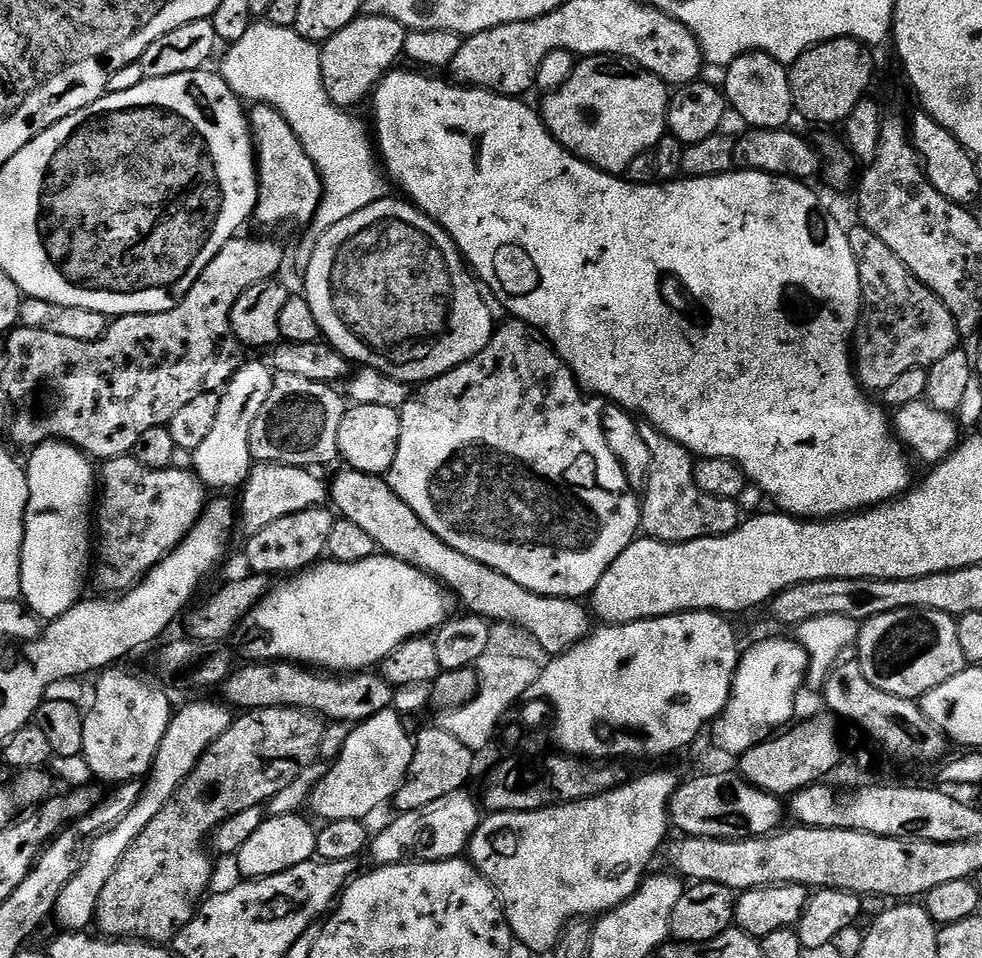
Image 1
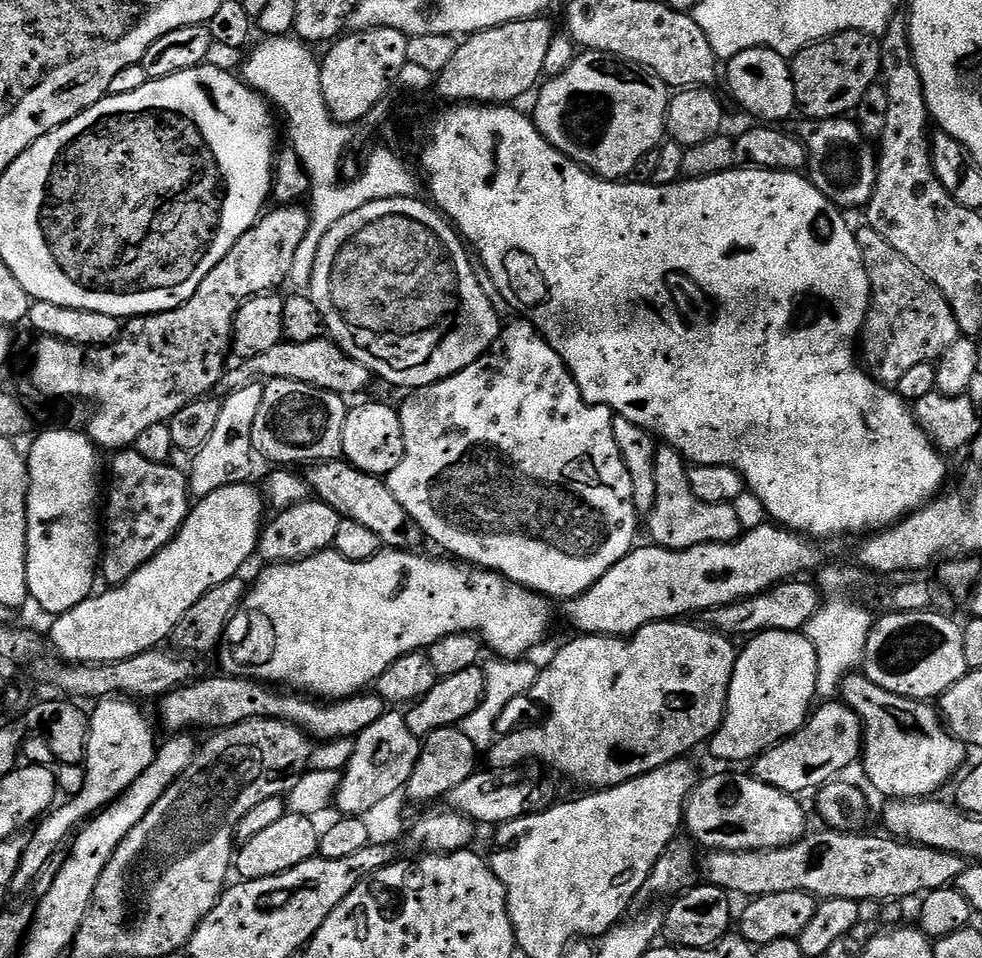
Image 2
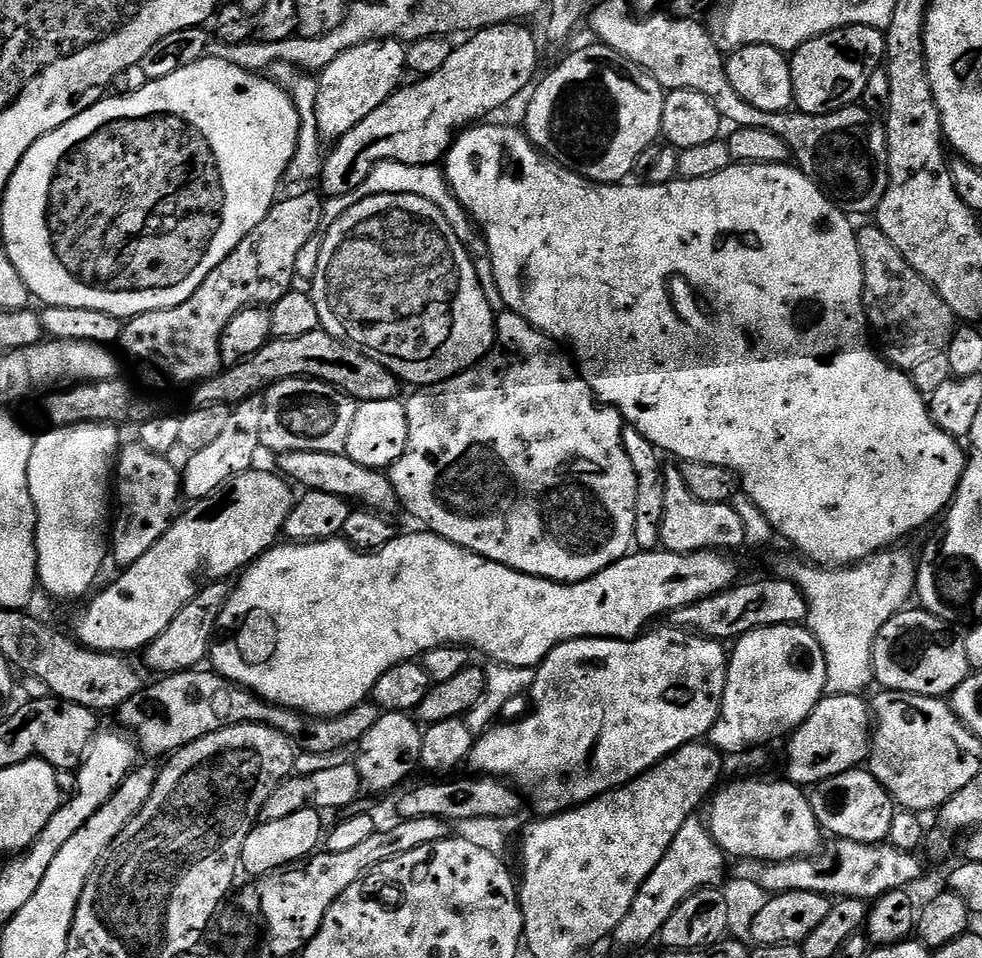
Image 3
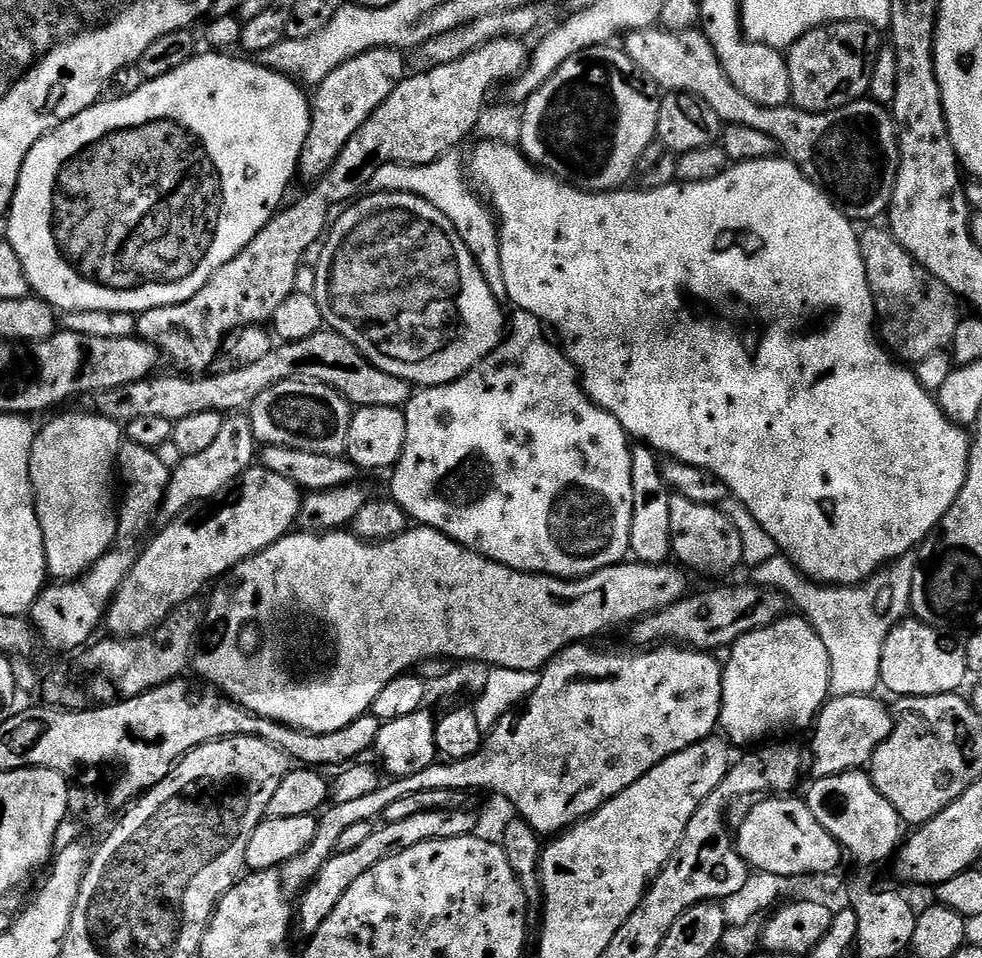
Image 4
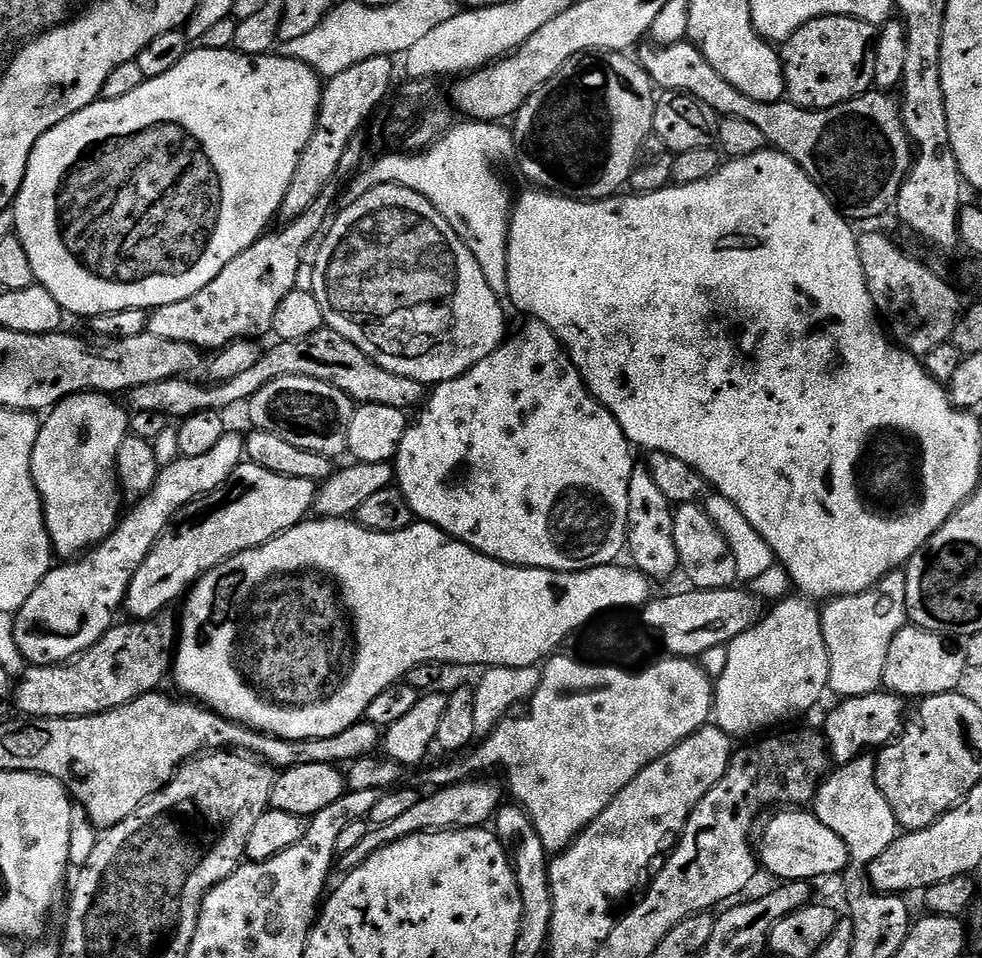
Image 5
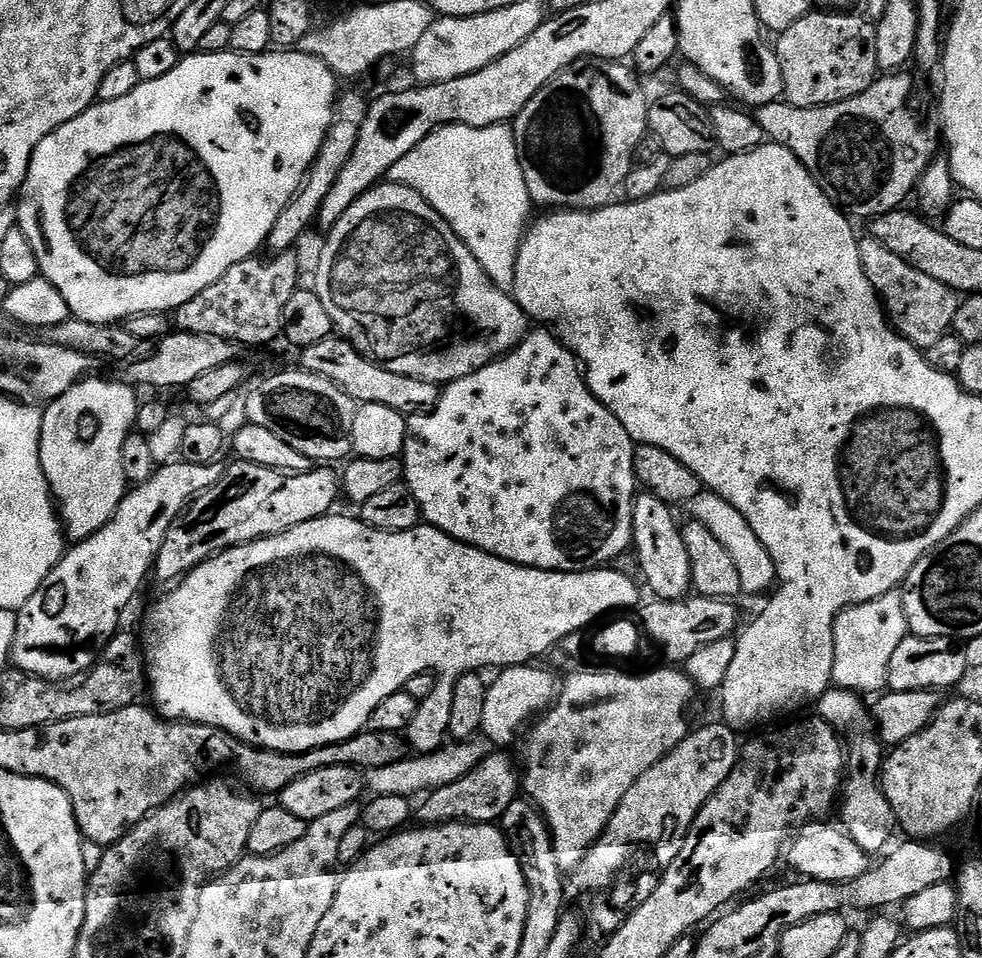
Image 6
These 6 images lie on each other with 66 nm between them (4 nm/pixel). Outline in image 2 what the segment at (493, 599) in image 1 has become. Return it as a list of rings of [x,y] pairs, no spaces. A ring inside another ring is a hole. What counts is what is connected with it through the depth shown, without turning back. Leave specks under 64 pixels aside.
[[[339,459],[313,463],[307,469],[306,479],[309,489],[318,499],[334,506],[341,518],[362,522],[362,526],[374,530],[374,534],[380,536],[380,543],[385,549],[416,550],[421,547],[420,527],[409,518],[406,510],[402,510],[402,506],[398,506],[398,498],[394,498],[394,494],[381,477],[366,474]]]

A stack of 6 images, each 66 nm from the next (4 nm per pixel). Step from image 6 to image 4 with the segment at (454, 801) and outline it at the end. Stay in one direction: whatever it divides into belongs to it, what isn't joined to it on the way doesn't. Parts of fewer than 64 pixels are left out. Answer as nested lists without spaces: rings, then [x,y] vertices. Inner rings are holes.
[[[464,810],[423,812],[413,814],[411,818],[401,818],[399,822],[381,823],[379,826],[373,827],[370,838],[362,841],[356,849],[337,852],[335,856],[330,857],[299,897],[299,931],[301,928],[305,934],[317,932],[322,926],[322,922],[326,922],[326,918],[334,910],[334,906],[338,906],[342,894],[346,894],[346,890],[350,890],[350,886],[354,882],[358,882],[358,878],[362,878],[362,874],[366,874],[366,870],[378,866],[378,862],[382,862],[394,854],[402,854],[402,850],[410,850],[410,846],[418,846],[422,842],[473,835],[477,831],[475,814],[460,811]]]

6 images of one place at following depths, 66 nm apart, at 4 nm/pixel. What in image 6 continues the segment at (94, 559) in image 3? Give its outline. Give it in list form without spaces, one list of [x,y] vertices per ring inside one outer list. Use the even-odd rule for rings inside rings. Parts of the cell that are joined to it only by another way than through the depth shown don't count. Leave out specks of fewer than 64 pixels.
[[[89,375],[77,384],[72,384],[70,390],[43,409],[40,465],[48,479],[48,487],[54,493],[64,535],[72,542],[90,538],[112,520],[118,506],[124,501],[124,493],[130,488],[130,481],[122,470],[122,446],[136,428],[137,389],[123,379],[103,380],[96,375]]]

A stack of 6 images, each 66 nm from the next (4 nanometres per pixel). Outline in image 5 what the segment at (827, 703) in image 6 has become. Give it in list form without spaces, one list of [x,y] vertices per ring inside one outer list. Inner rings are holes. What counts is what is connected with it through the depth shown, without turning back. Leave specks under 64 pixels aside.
[[[857,756],[849,764],[839,765],[835,771],[821,783],[810,805],[811,811],[822,822],[822,826],[830,826],[830,830],[834,830],[834,834],[846,842],[853,865],[870,865],[886,854],[890,842],[894,842],[898,835],[894,810],[890,810],[890,802],[886,802],[882,790],[878,790],[876,756]]]

